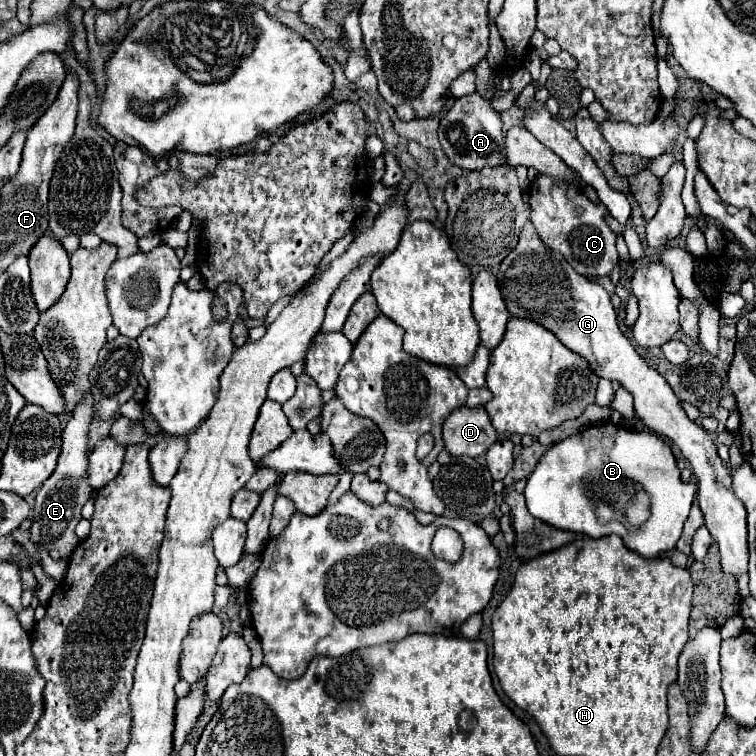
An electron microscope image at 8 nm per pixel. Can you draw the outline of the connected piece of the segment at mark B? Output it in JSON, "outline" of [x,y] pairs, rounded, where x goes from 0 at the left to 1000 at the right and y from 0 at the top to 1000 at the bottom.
{"outline":[[[800,556],[731,587],[713,608],[692,653],[700,677],[731,698],[779,712],[816,706],[832,728],[851,738],[869,738],[893,725],[922,653],[922,640],[906,640],[901,635],[901,622],[896,619],[890,598],[872,577],[856,569],[829,569],[827,563]]]}

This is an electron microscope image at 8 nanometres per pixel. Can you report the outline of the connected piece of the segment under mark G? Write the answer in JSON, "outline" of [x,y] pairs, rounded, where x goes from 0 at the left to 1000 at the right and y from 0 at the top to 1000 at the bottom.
{"outline":[[[702,294],[689,302],[687,323],[660,349],[657,373],[676,418],[700,421],[729,437],[750,460],[769,468],[792,500],[816,500],[819,508],[837,521],[840,545],[853,563],[866,574],[882,577],[898,590],[901,601],[914,611],[914,619],[925,632],[922,659],[933,680],[933,696],[951,720],[956,757],[970,759],[972,765],[988,757],[988,677],[970,651],[967,622],[951,606],[943,577],[906,550],[898,526],[890,521],[880,500],[872,497],[869,489],[858,487],[856,476],[845,471],[835,452],[824,444],[816,431],[816,413],[811,410],[800,381],[763,362],[739,333],[726,331]]]}

